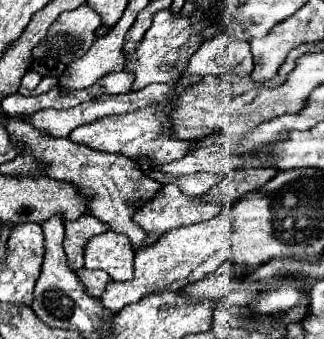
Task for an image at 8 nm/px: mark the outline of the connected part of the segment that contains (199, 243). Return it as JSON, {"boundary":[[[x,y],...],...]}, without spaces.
{"boundary":[[[221,210],[217,218],[193,226],[181,226],[165,234],[157,244],[135,250],[135,272],[133,278],[127,282],[109,282],[105,294],[101,294],[101,304],[117,314],[123,306],[139,302],[143,296],[153,292],[177,292],[185,284],[195,282],[191,278],[203,278],[205,274],[213,272],[223,260],[231,256],[231,214],[229,210]]]}

